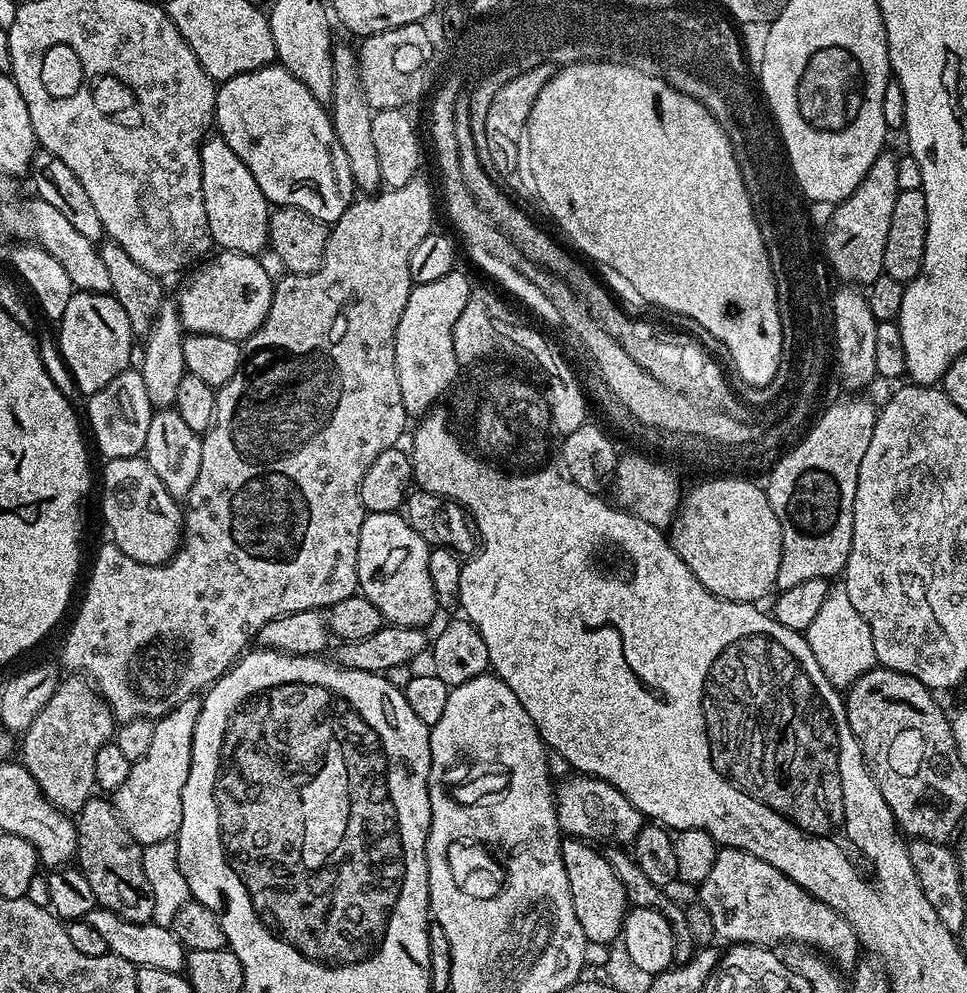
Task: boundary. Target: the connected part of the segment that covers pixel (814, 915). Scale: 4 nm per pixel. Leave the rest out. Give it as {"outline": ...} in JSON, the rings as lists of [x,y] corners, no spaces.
{"outline":[[[721,847],[710,874],[706,874],[698,886],[698,892],[699,903],[709,911],[720,940],[761,946],[787,945],[791,942],[823,954],[840,970],[855,969],[858,963],[856,951],[859,953],[862,945],[846,918],[811,896],[806,889],[798,886],[798,882],[782,874],[782,870],[770,866],[770,862],[762,862],[762,858],[754,854]]]}

